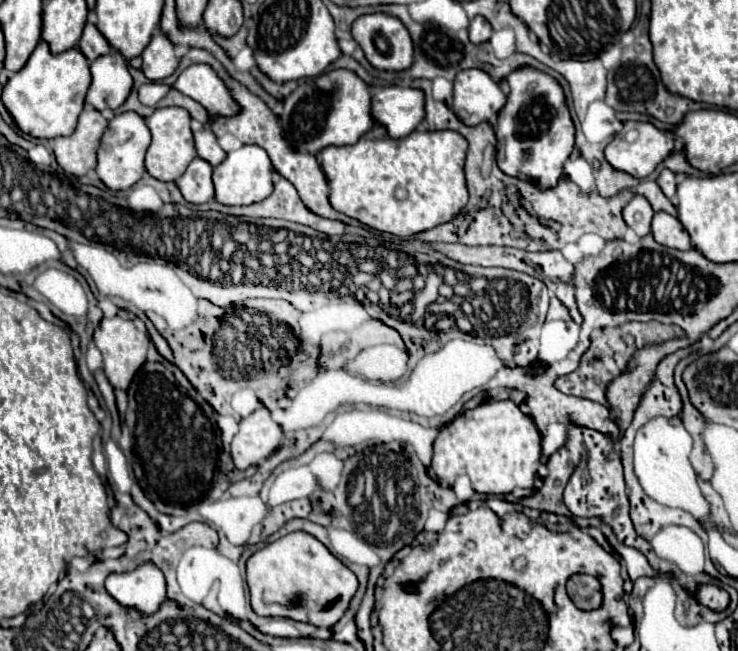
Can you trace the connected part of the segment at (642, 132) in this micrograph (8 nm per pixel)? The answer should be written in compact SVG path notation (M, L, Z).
M626 121L624 129L616 133L614 141L606 147L606 159L614 169L626 171L638 179L648 177L658 163L662 163L674 149L674 135L668 131L656 129L652 123L640 123L640 121Z

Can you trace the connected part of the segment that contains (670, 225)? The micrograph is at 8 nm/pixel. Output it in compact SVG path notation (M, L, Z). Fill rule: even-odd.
M664 211L654 213L652 235L660 245L666 245L666 247L672 247L672 249L686 251L686 249L692 247L686 229L682 229L682 223L676 217L672 217Z

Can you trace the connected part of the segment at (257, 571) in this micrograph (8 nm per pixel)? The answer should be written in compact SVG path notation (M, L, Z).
M304 531L288 533L248 557L246 581L256 615L286 617L326 629L344 615L358 589L356 575L340 559L336 559L326 545Z

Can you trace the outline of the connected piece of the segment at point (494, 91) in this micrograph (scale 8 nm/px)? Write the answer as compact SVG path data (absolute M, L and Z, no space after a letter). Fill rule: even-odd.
M464 69L454 79L454 113L466 125L490 121L504 107L506 97L482 69Z

